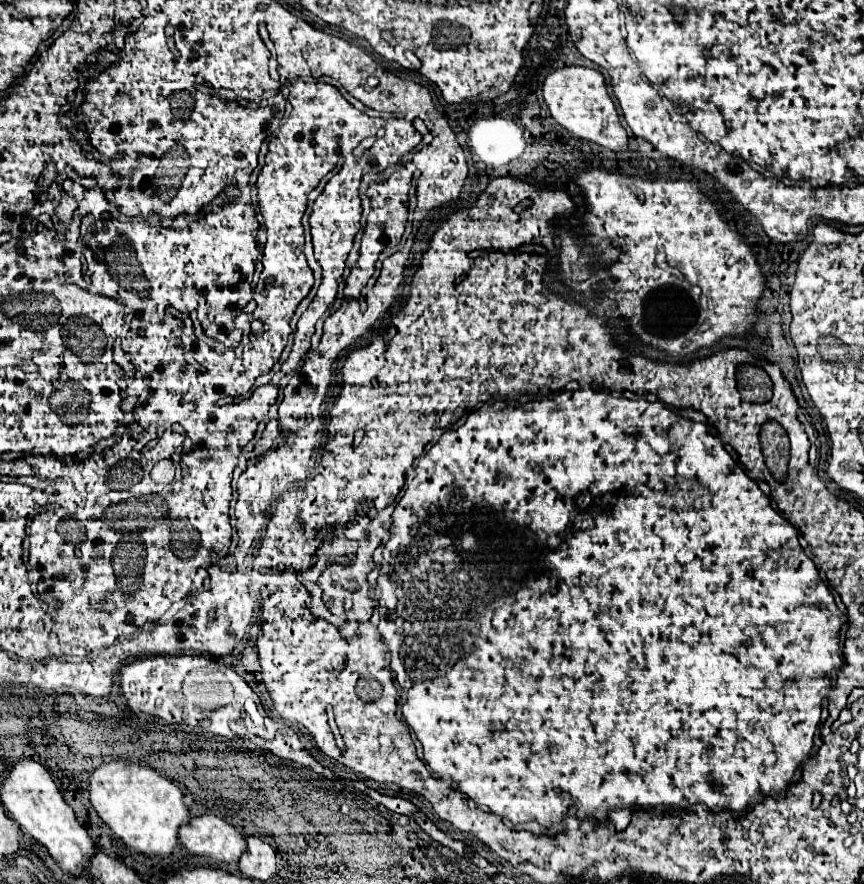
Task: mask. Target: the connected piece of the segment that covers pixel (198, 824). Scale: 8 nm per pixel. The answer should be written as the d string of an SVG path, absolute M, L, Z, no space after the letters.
M214 814L196 816L180 826L178 838L188 852L216 862L238 862L246 846L246 840L236 832L236 828Z

